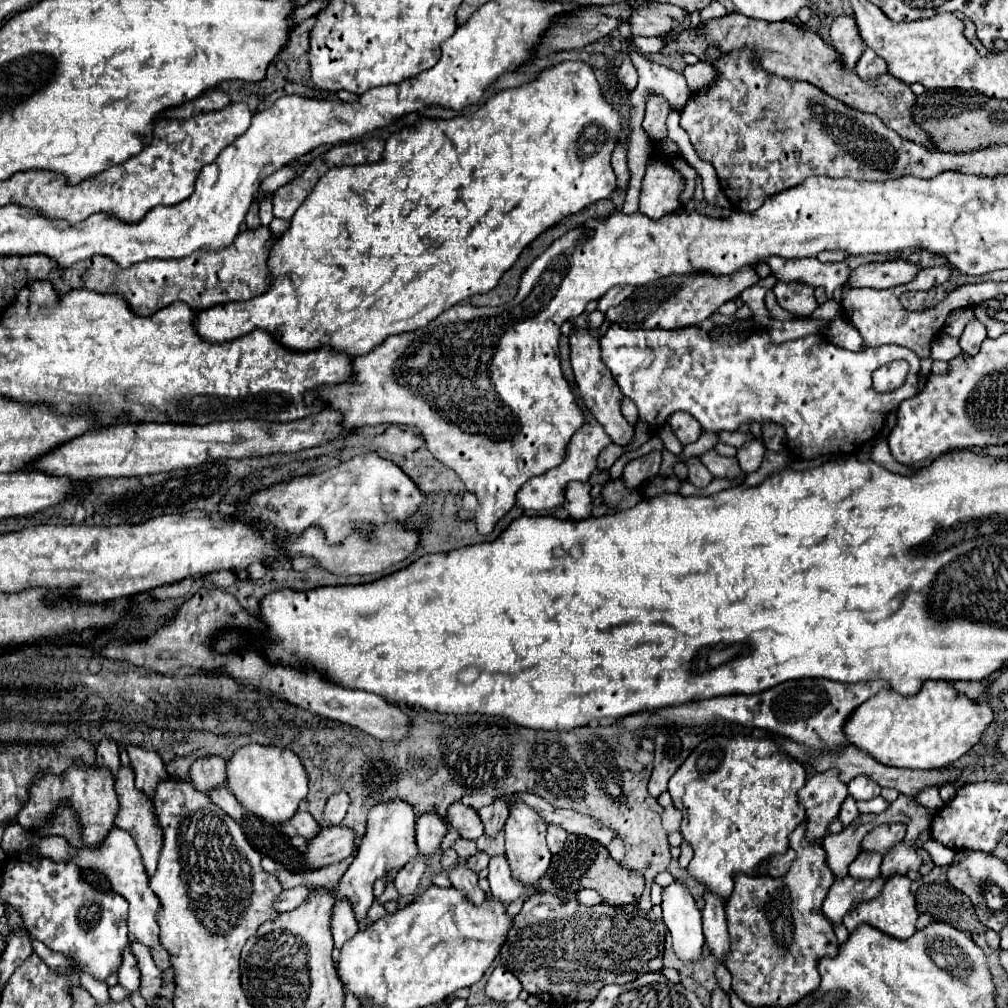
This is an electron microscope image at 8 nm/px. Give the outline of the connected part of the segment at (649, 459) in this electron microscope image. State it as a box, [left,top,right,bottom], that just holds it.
[624,451,662,487]

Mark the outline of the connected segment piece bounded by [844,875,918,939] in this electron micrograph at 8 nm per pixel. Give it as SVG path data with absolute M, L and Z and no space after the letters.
M896 875L890 877L886 881L886 885L882 887L882 893L868 901L868 903L860 903L856 909L848 911L844 915L844 927L848 929L848 933L854 933L862 923L868 923L876 929L884 929L884 933L896 937L896 939L910 939L916 933L916 919L918 919L918 911L914 905L914 895L910 891L910 879L904 875Z

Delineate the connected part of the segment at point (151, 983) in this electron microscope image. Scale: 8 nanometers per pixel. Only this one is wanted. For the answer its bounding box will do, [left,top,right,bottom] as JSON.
[130,941,164,1001]

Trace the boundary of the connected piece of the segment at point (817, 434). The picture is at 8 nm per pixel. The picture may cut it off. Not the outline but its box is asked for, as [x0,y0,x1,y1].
[600,323,920,459]

